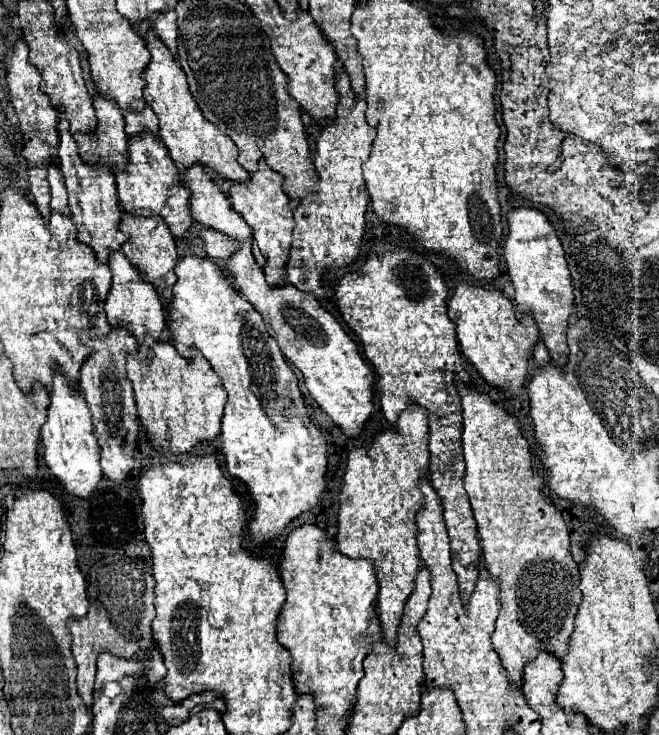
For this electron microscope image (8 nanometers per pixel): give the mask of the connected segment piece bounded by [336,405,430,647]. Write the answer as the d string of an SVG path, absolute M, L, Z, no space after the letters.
M418 405L408 407L398 419L398 431L394 427L382 431L370 447L358 447L348 457L348 469L344 475L344 485L340 491L340 515L338 515L338 551L352 559L374 561L374 571L378 579L378 619L382 625L382 635L390 647L396 645L396 631L402 619L406 599L416 587L416 575L420 567L420 555L416 547L416 515L422 507L422 491L418 487L420 479L428 473L430 451L428 451L428 423L426 411Z

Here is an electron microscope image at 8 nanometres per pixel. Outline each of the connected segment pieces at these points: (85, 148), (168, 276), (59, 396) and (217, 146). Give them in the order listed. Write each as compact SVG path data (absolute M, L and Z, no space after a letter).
M94 93L94 109L98 117L98 127L94 133L76 133L74 141L78 145L84 163L104 163L104 167L120 167L126 155L126 133L124 117L114 101Z
M122 211L120 231L130 237L130 241L122 245L124 255L128 257L130 263L136 263L140 271L144 271L144 279L148 279L148 283L156 287L162 307L164 307L164 299L168 299L168 287L176 283L174 267L178 263L178 251L174 245L174 237L168 233L168 227L164 225L160 217L138 217L138 215L128 215L124 211Z
M54 369L54 385L48 407L48 421L42 427L42 443L44 443L44 461L60 481L64 491L70 497L90 499L102 479L100 469L100 447L96 443L96 435L92 431L90 409L78 389L72 389L68 379Z
M148 33L148 51L152 53L152 59L144 71L146 89L144 99L152 107L152 111L158 115L160 121L160 139L168 147L168 153L174 163L180 163L184 167L190 167L194 163L200 163L212 171L216 171L222 179L234 181L234 183L248 183L250 173L236 161L238 147L234 141L224 135L218 127L214 127L208 119L204 119L198 103L192 99L186 83L186 75L168 51L168 47L152 33Z

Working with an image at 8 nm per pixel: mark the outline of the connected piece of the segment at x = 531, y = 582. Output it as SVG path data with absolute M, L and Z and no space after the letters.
M464 383L458 385L458 393L462 397L462 415L464 415L464 433L462 433L462 443L464 443L464 463L466 463L466 477L464 477L464 485L466 485L466 493L470 497L470 505L474 509L474 519L478 523L478 533L480 533L480 543L482 543L482 551L484 551L484 563L486 563L486 569L488 573L498 581L498 601L500 601L500 615L496 619L496 631L492 633L492 647L496 649L498 657L500 657L500 663L502 667L506 669L506 675L508 675L508 681L510 685L514 687L520 687L522 685L522 679L524 679L524 667L528 665L528 661L536 659L536 655L540 651L548 651L550 655L554 655L556 659L564 659L564 651L568 651L568 639L574 631L574 617L576 617L576 611L578 611L578 605L580 605L580 573L578 573L578 565L574 563L572 559L572 553L570 553L570 539L568 539L568 527L560 515L560 511L550 503L548 497L542 495L542 489L546 485L546 479L544 475L534 467L534 455L530 451L530 445L528 441L524 439L524 435L520 433L520 425L516 421L516 417L508 415L508 411L504 411L498 403L494 403L486 393L478 393L474 387L464 387Z

